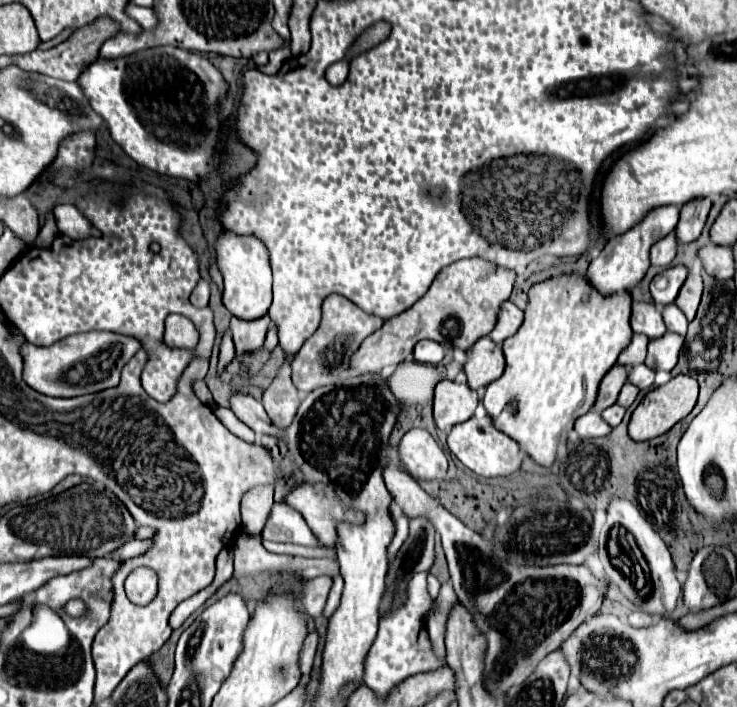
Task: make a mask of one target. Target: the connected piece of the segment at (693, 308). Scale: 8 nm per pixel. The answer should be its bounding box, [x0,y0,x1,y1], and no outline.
[675,272,703,322]

